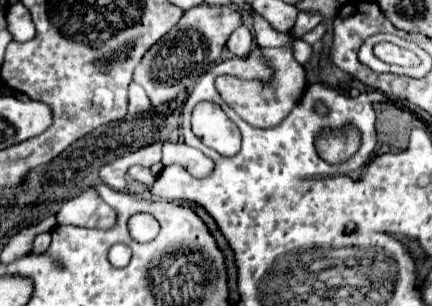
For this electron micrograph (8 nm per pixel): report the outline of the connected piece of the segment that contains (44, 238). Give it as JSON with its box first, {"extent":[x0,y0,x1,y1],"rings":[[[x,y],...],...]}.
{"extent":[32,233,50,255],"rings":[[[40,233],[40,235],[36,235],[36,239],[34,239],[34,247],[32,247],[32,253],[42,255],[42,253],[48,251],[48,245],[50,245],[50,233]]]}

